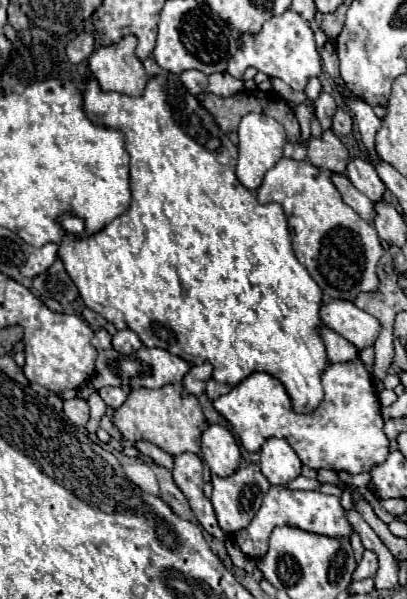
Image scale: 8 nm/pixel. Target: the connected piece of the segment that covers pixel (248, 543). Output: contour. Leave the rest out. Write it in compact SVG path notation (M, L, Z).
M270 486L254 520L250 522L250 526L242 528L242 532L236 532L234 540L246 556L256 560L268 552L268 538L276 526L294 526L306 532L332 538L350 538L352 534L350 522L346 520L346 510L340 504L340 496L328 496L318 490L302 492L302 490L290 490L288 486Z

